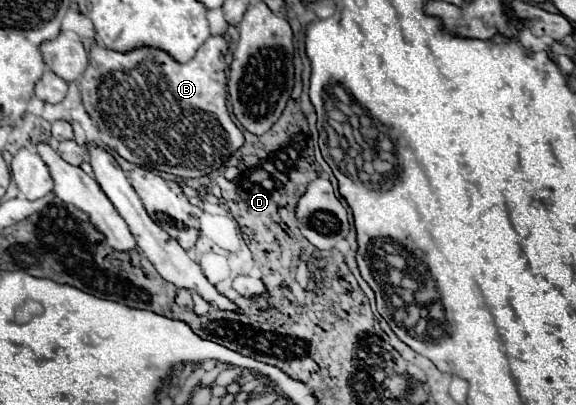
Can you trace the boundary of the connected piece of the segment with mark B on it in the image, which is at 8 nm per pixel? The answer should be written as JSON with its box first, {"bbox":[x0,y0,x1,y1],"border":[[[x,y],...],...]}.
{"bbox":[79,35,245,177],"border":[[[211,35],[189,63],[175,61],[163,49],[115,53],[93,43],[79,89],[101,141],[135,165],[177,177],[203,177],[221,169],[245,143],[225,103],[227,51],[225,35]]]}

